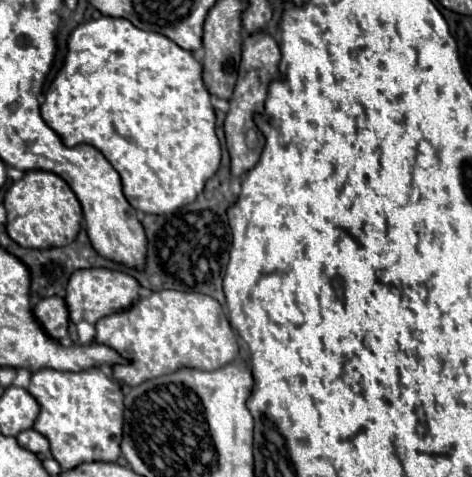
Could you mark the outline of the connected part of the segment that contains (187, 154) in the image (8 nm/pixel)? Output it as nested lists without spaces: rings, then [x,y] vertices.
[[[102,16],[98,20],[90,20],[90,22],[80,24],[70,34],[66,62],[64,62],[62,70],[58,72],[58,76],[54,78],[54,82],[50,84],[50,88],[46,90],[44,104],[40,106],[40,112],[42,112],[42,118],[46,120],[46,124],[60,134],[60,138],[64,140],[66,146],[92,144],[94,148],[98,148],[104,154],[104,158],[114,166],[114,170],[120,174],[122,190],[124,190],[124,196],[130,202],[130,206],[144,212],[144,214],[170,214],[186,204],[192,204],[196,200],[196,196],[202,192],[206,180],[212,178],[220,166],[220,142],[218,142],[216,132],[214,132],[216,116],[214,116],[214,108],[210,102],[210,92],[206,90],[206,86],[202,82],[202,64],[192,56],[192,52],[180,48],[170,38],[166,38],[158,32],[140,30],[132,22],[128,22],[126,18]]]

